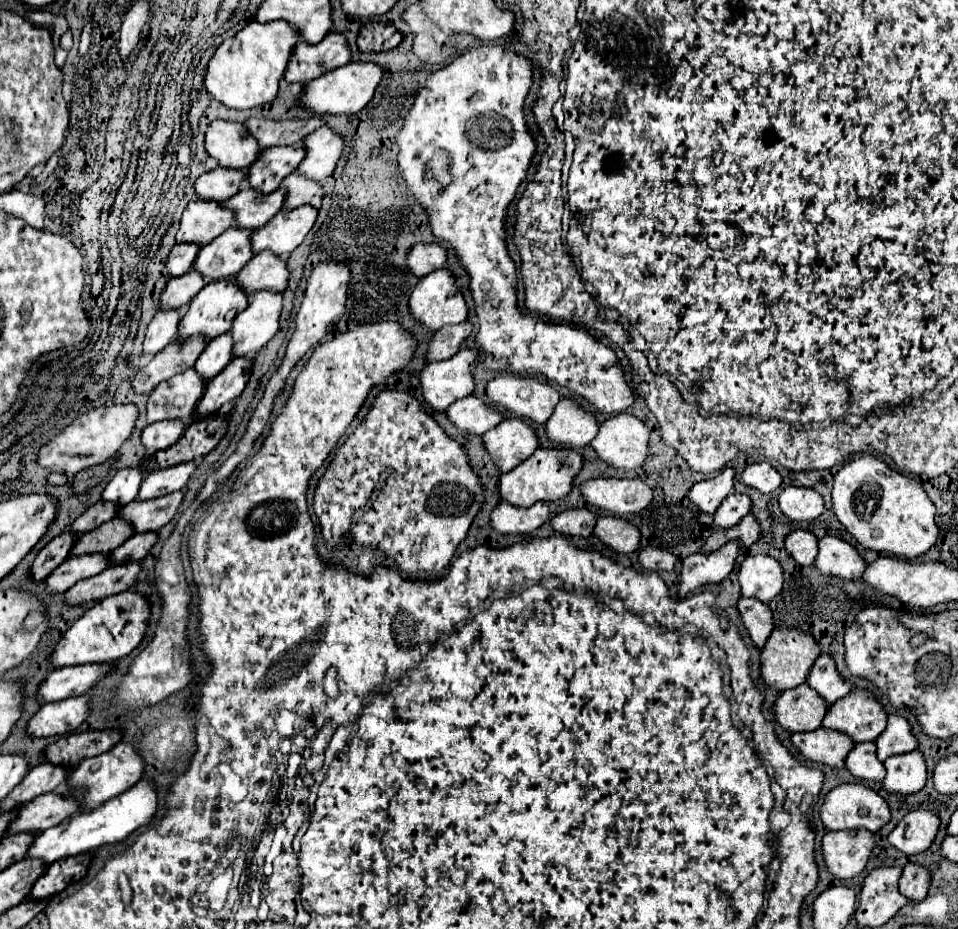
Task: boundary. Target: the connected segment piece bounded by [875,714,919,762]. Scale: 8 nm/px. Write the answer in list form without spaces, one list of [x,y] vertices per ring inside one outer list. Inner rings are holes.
[[[899,714],[889,716],[887,728],[885,728],[883,736],[879,736],[875,740],[875,744],[877,744],[877,758],[881,762],[885,762],[889,756],[907,754],[907,752],[919,748],[919,742],[911,732],[909,722]]]

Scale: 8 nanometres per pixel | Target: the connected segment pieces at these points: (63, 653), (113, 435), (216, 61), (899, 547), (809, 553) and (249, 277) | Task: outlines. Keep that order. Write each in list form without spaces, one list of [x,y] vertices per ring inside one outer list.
[[[127,590],[99,600],[63,634],[51,656],[51,666],[63,668],[89,662],[115,662],[131,654],[143,642],[149,614],[149,600],[135,590]]]
[[[133,404],[97,408],[89,414],[79,416],[55,440],[51,440],[47,446],[41,448],[39,466],[45,466],[55,472],[65,472],[65,476],[73,478],[79,470],[109,460],[111,456],[115,456],[115,452],[121,448],[121,444],[131,436],[137,416],[139,416],[139,410]]]
[[[251,20],[243,30],[239,30],[239,34],[225,40],[217,48],[205,76],[207,92],[227,108],[237,110],[247,110],[273,102],[279,90],[279,80],[297,42],[299,34],[285,20],[275,20],[267,24]]]
[[[865,454],[845,462],[835,474],[831,494],[837,520],[863,548],[915,560],[937,540],[939,530],[935,526],[935,506],[923,486],[917,480],[891,470],[875,456]]]
[[[793,530],[785,538],[785,548],[799,566],[811,566],[817,556],[817,536],[809,530]]]
[[[259,252],[245,264],[245,268],[237,274],[235,280],[249,296],[263,288],[271,292],[283,292],[289,280],[287,262],[273,252]]]

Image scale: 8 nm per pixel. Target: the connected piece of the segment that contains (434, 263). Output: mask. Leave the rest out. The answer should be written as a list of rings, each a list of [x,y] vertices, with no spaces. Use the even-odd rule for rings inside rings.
[[[415,244],[407,256],[407,264],[415,276],[427,276],[433,270],[445,266],[447,250],[441,244]]]

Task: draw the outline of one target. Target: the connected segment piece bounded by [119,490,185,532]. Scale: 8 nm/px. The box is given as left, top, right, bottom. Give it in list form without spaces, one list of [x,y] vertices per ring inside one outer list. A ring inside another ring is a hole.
[[[179,490],[153,500],[133,500],[131,504],[125,504],[119,510],[119,516],[131,522],[135,532],[157,532],[173,520],[179,504],[183,502],[183,496],[185,494]]]

